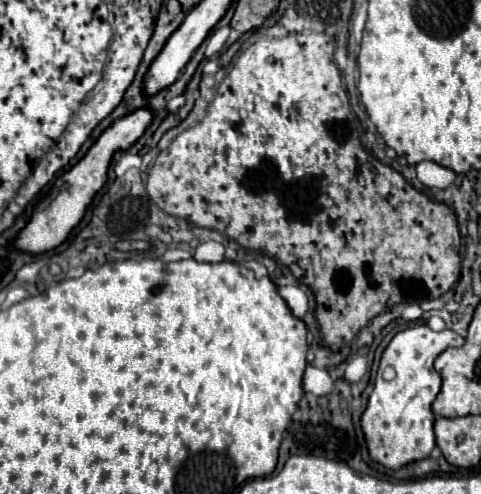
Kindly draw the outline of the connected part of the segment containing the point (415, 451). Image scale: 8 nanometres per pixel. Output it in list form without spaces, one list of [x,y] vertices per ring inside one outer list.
[[[427,324],[411,326],[393,336],[381,354],[373,392],[361,414],[361,430],[365,434],[371,460],[385,468],[397,470],[409,462],[423,460],[435,448],[431,404],[441,390],[441,376],[433,372],[435,358],[449,346],[461,346],[465,340],[453,330],[435,332]]]

